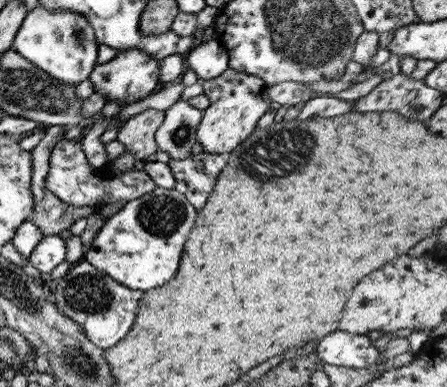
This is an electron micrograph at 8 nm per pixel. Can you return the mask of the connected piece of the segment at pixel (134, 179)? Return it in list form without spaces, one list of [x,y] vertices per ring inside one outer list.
[[[87,129],[79,130],[77,138],[63,139],[56,142],[57,144],[52,148],[45,186],[61,202],[76,207],[86,207],[97,202],[104,205],[117,201],[130,201],[155,190],[157,183],[143,170],[132,168],[123,174],[113,173],[109,178],[103,178],[98,171],[91,170],[81,147],[86,132]]]

